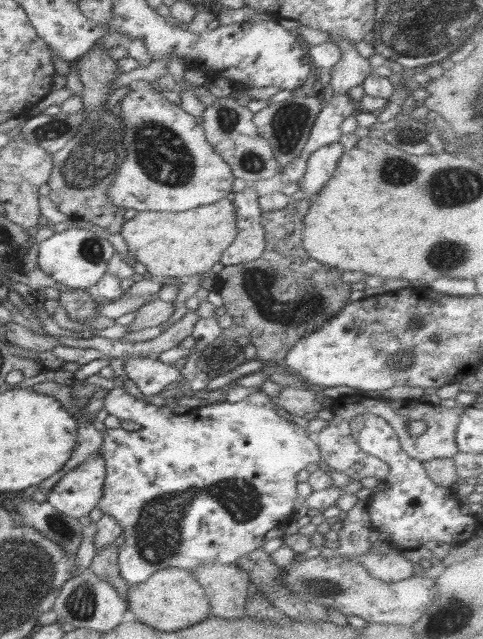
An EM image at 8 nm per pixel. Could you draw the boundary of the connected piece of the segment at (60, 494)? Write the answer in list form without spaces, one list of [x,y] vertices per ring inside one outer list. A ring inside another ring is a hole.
[[[89,457],[54,485],[46,501],[62,513],[75,518],[86,517],[102,499],[105,478],[103,457]]]

